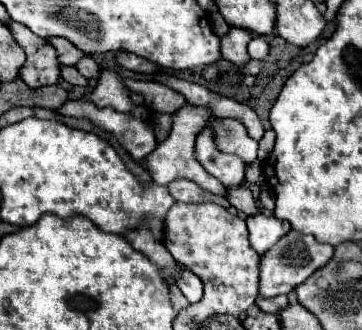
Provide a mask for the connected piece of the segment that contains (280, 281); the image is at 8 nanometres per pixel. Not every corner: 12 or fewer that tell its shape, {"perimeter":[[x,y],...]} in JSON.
{"perimeter":[[290,230],[260,260],[260,294],[288,294],[334,248]]}

